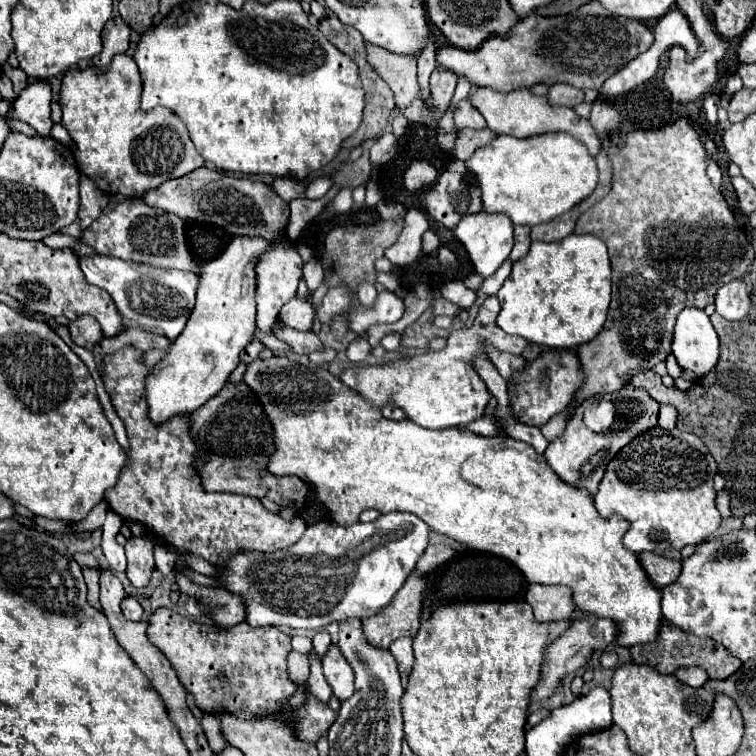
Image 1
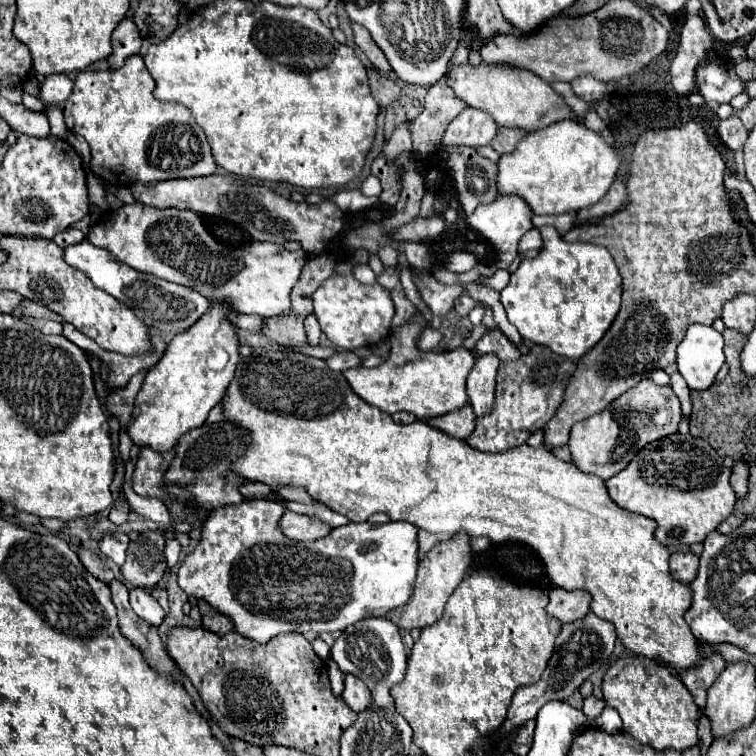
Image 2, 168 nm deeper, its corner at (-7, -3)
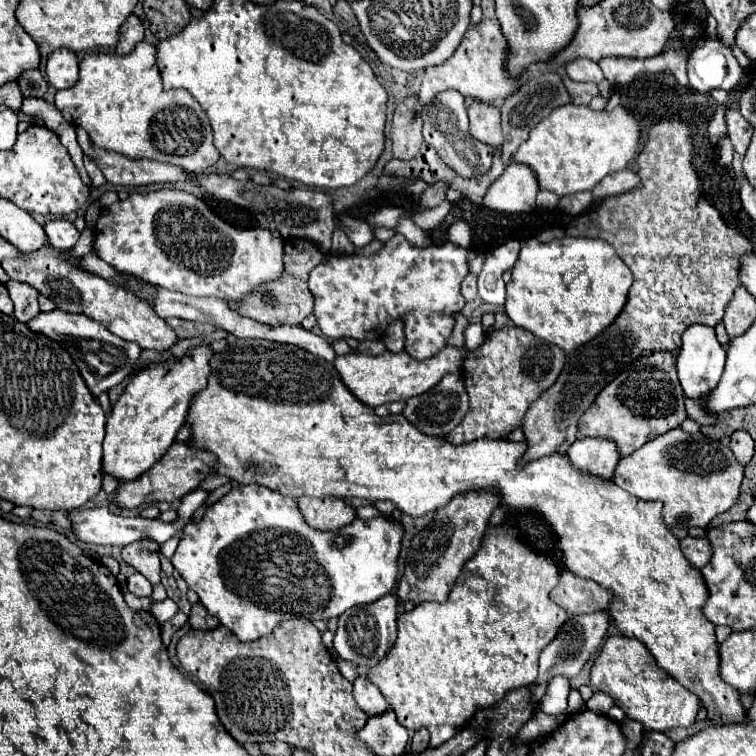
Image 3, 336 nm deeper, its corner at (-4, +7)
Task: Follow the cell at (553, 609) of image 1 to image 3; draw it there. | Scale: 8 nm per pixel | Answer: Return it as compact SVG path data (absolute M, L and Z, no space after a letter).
M563 571L559 585L551 591L551 599L563 605L563 609L569 615L597 613L597 611L609 613L613 593L591 579L577 577L571 571Z

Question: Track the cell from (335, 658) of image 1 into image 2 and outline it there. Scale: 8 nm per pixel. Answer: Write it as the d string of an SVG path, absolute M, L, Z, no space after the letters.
M346 675L342 699L346 701L346 705L350 709L354 709L358 713L358 711L364 711L366 705L370 705L370 691L356 675Z

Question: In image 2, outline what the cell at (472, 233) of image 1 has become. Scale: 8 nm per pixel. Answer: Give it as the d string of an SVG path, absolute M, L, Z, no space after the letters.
M496 197L494 203L476 207L476 211L466 217L466 223L494 249L498 269L508 269L510 263L512 263L512 261L516 259L516 255L518 255L518 241L520 241L520 237L522 237L526 231L532 229L530 217L532 217L532 211L530 211L530 207L526 207L526 203L522 203L522 199Z

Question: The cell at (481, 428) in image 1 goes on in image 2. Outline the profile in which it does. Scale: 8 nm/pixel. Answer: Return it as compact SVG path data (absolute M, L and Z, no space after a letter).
M466 405L462 411L452 411L450 415L430 419L430 423L456 439L466 439L472 435L472 431L476 427L476 415L472 413L472 407Z

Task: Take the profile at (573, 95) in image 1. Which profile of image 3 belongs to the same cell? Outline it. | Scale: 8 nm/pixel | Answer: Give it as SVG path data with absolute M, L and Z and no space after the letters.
M575 59L575 61L567 63L565 65L565 73L573 81L593 81L593 83L599 83L603 79L603 71L591 59Z

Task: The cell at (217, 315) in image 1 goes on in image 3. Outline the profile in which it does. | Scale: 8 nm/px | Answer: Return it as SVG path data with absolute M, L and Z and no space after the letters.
M203 343L189 349L179 363L153 363L129 381L107 417L107 435L103 441L105 475L117 481L139 479L167 453L185 423L191 397L207 385L211 355L213 351Z

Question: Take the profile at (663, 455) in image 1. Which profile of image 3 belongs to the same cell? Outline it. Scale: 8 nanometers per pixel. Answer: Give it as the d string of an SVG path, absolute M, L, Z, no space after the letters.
M675 429L675 431L667 431L655 437L653 441L649 441L647 445L631 453L629 457L623 457L623 461L619 463L619 469L615 471L615 483L639 499L663 501L663 517L669 527L685 527L685 529L703 527L705 529L715 515L725 513L737 503L743 473L745 473L745 467L735 459L729 447L701 433L691 435L691 433L685 433L683 429Z

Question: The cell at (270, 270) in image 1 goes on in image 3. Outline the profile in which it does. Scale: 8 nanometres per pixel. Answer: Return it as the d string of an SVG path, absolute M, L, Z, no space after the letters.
M157 189L147 193L131 193L125 201L117 201L105 209L95 223L95 251L103 261L143 277L163 289L179 291L197 297L217 297L223 301L245 297L251 289L259 287L263 281L279 277L283 271L283 241L273 237L267 229L239 229L217 217L203 199L177 191L177 189Z

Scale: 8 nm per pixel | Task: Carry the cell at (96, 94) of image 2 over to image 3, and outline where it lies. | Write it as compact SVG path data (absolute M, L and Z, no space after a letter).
M141 41L129 55L123 57L117 53L87 53L79 61L79 81L69 89L57 91L55 107L61 111L65 121L83 127L89 133L91 141L103 149L117 151L131 159L155 159L171 163L187 173L203 173L219 159L219 151L213 145L209 119L189 91L163 89L155 57L157 49L145 41Z

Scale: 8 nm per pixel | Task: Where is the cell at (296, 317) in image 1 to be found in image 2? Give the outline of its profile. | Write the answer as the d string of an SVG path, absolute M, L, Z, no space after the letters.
M310 313L306 319L304 319L304 327L306 327L306 333L308 333L308 341L310 345L318 345L318 339L322 335L322 329L318 325L318 319L314 313Z

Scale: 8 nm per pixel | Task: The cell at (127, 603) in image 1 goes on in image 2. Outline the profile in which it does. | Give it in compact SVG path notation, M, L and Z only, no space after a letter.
M132 589L130 591L130 605L132 605L134 613L140 619L148 621L150 625L158 627L162 623L162 619L164 619L164 611L158 605L158 601L150 593L146 593L144 589Z

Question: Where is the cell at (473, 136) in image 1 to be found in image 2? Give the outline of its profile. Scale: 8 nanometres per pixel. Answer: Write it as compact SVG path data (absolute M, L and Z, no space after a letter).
M500 127L500 129L498 129L498 135L494 137L494 141L492 141L490 145L492 145L500 155L502 155L502 153L510 153L510 151L514 151L516 143L518 143L522 137L526 137L524 131Z

